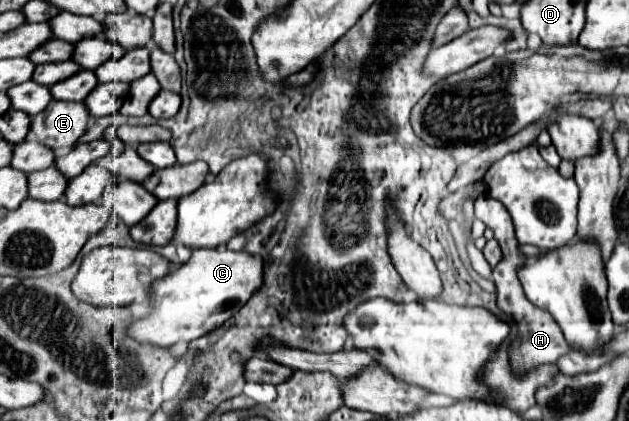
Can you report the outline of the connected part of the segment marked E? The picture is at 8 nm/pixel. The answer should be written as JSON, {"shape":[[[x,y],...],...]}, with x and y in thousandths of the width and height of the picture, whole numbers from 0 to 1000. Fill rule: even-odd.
{"shape":[[[84,238],[72,266],[62,266],[49,280],[49,314],[72,347],[116,352],[122,333],[138,314],[141,261],[132,242],[94,242]]]}

